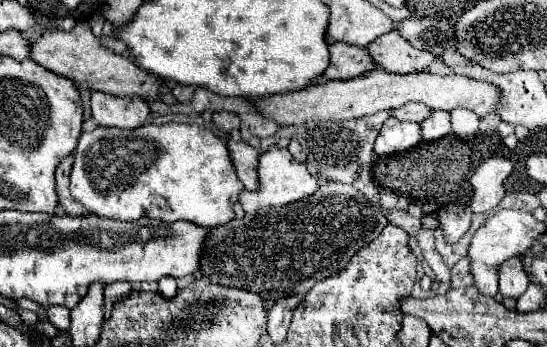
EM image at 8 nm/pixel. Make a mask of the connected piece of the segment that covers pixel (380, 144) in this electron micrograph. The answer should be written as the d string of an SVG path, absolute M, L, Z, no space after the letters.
M390 117L376 137L374 153L378 159L386 159L396 153L412 151L422 141L424 141L422 129L418 123L402 123L402 121L396 121L394 117Z

